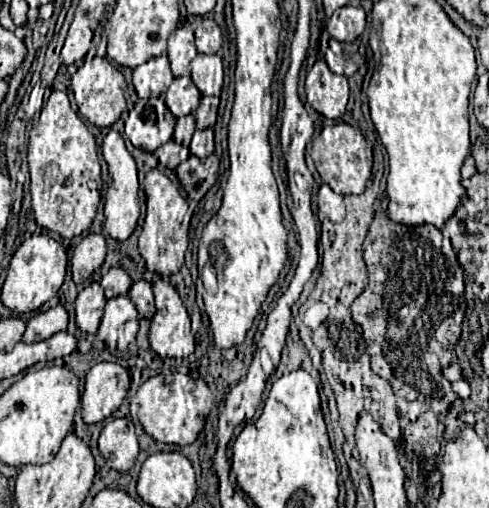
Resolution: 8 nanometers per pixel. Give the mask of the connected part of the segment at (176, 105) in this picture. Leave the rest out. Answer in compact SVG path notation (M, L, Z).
M185 75L185 77L173 79L173 83L167 89L165 103L175 117L185 117L185 115L195 113L195 109L199 105L199 99L201 99L199 89L193 85L191 77Z

